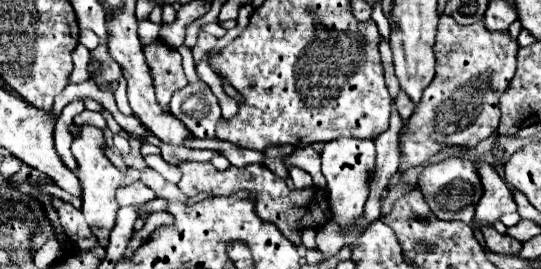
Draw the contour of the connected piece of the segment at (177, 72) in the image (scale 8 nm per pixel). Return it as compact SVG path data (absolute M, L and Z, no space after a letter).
M150 44L146 50L146 62L154 80L156 100L162 108L168 106L172 94L188 84L182 66L182 57L177 50L172 50L166 44Z

